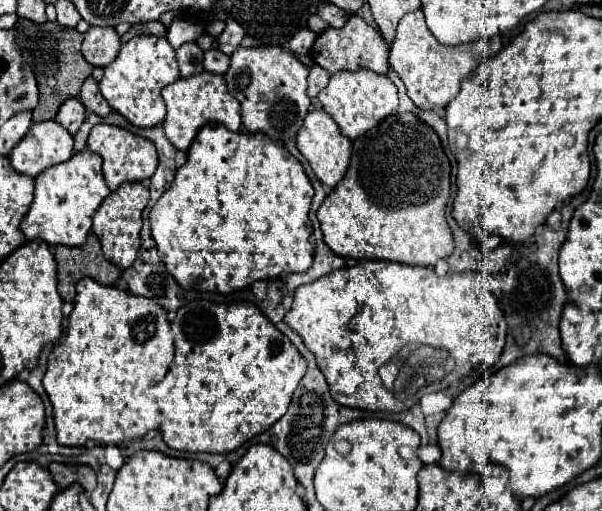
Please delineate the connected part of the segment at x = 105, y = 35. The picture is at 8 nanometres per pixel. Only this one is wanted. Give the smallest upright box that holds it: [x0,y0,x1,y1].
[82,26,120,66]

